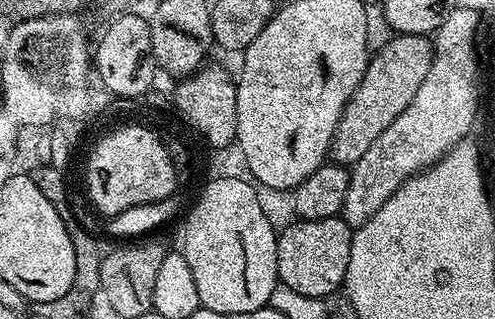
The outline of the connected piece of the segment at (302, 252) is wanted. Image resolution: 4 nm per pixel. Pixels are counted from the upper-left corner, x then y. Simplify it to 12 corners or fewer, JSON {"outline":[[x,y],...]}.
{"outline":[[299,219],[277,235],[282,286],[326,300],[342,288],[353,229]]}

